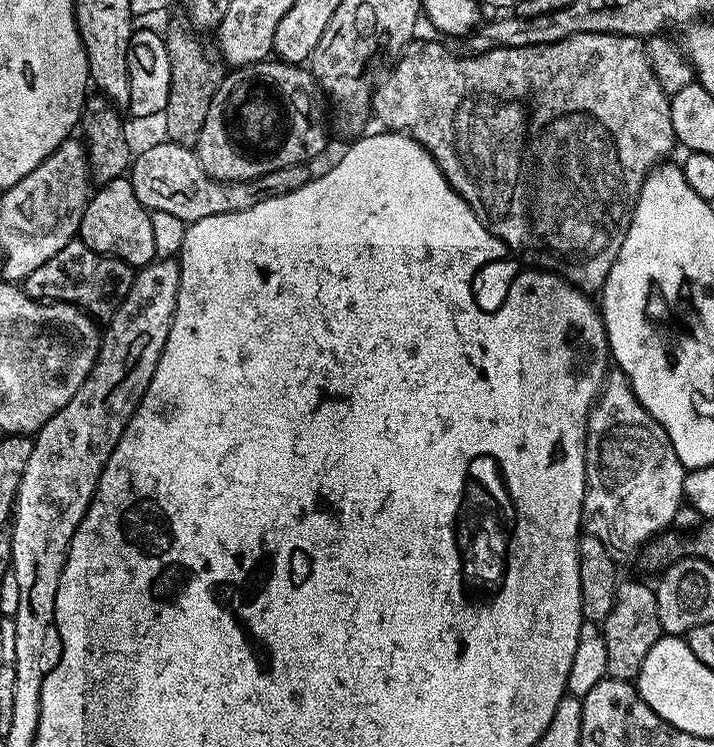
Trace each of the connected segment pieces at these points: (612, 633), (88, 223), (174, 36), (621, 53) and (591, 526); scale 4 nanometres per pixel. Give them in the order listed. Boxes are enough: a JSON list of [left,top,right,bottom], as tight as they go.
[[602,580,662,681],[79,179,157,270],[162,20,226,146],[372,34,678,293],[583,370,686,562]]

